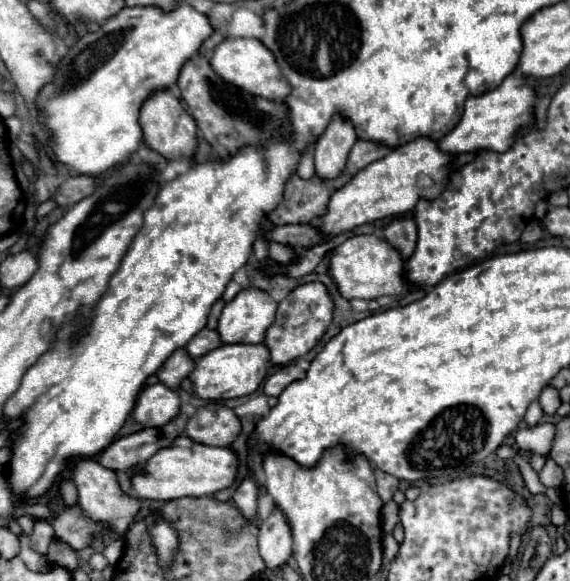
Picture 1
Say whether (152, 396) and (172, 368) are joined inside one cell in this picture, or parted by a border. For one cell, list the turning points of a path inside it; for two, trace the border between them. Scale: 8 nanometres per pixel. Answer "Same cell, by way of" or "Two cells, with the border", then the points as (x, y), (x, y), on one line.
Two cells, with the border (155, 381), (163, 383), (163, 385), (166, 385), (167, 387), (169, 387), (169, 389), (180, 391)

